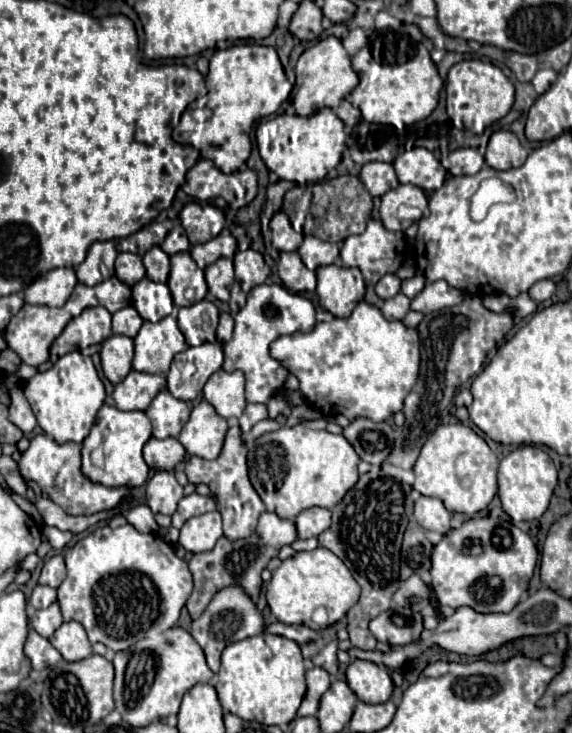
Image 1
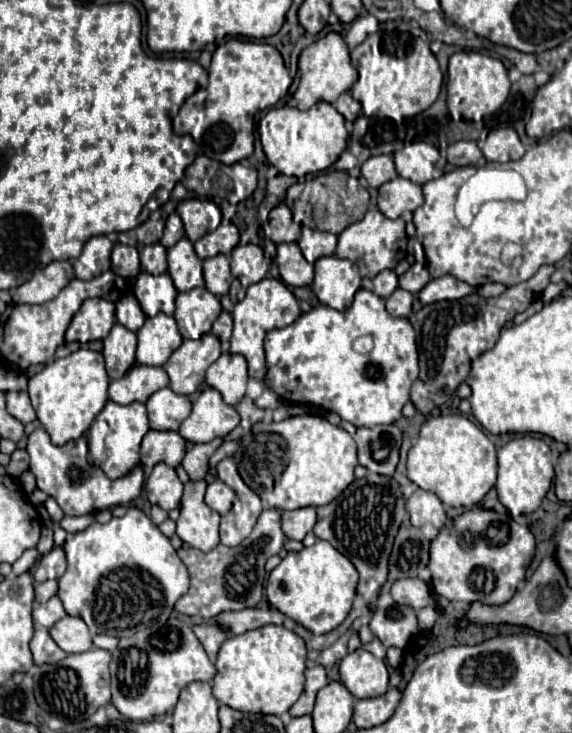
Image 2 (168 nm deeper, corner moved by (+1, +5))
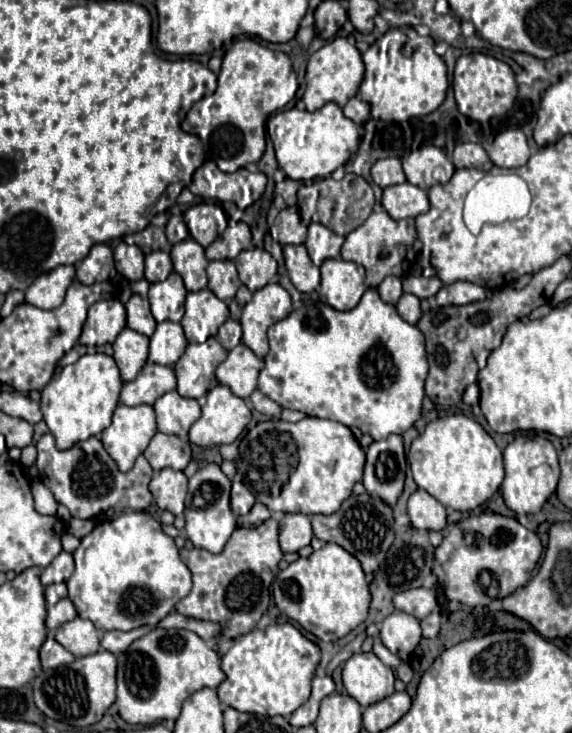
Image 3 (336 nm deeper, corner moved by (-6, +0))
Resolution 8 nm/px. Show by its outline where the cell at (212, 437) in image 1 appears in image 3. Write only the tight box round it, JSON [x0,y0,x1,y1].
[190,385,250,447]

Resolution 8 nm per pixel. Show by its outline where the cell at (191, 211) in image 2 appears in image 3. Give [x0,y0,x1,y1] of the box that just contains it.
[184,203,228,247]

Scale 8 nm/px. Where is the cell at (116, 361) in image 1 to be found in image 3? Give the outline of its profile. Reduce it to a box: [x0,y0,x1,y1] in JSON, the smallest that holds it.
[114,329,148,381]

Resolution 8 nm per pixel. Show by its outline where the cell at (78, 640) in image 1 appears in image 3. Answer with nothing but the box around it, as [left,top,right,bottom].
[56,617,100,657]

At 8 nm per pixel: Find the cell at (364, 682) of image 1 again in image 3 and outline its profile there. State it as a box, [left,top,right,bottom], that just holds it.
[342,653,394,707]

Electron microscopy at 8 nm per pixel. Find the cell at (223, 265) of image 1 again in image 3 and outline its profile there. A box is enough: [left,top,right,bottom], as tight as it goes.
[206,261,242,301]

